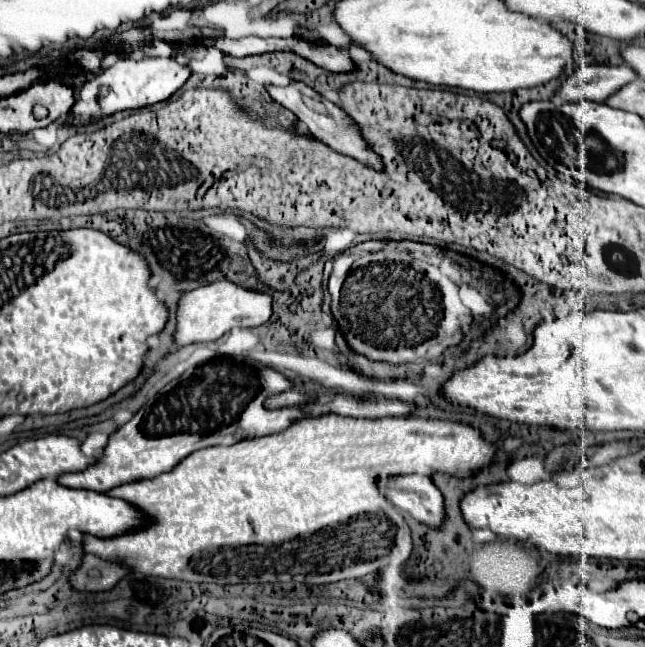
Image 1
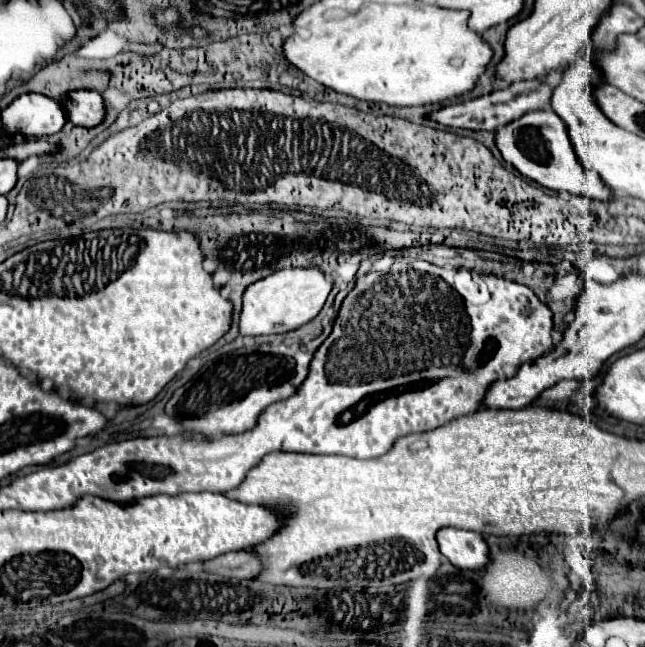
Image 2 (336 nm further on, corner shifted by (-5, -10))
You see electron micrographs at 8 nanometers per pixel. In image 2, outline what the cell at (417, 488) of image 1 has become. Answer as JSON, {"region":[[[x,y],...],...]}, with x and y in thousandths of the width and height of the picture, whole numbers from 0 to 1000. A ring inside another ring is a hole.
{"region":[[[685,816],[679,841],[682,853],[713,881],[750,881],[760,869],[760,847],[741,822]]]}

